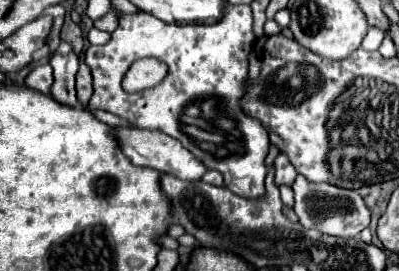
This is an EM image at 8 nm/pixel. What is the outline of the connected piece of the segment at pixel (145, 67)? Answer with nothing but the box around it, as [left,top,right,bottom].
[125,57,167,93]

